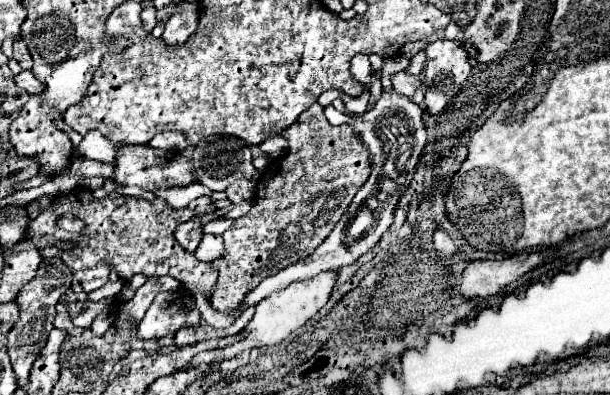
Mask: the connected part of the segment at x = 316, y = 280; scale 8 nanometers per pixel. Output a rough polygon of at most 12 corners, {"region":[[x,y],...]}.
{"region":[[319,273],[263,299],[239,341],[191,367],[283,343],[329,299],[337,273]]}

